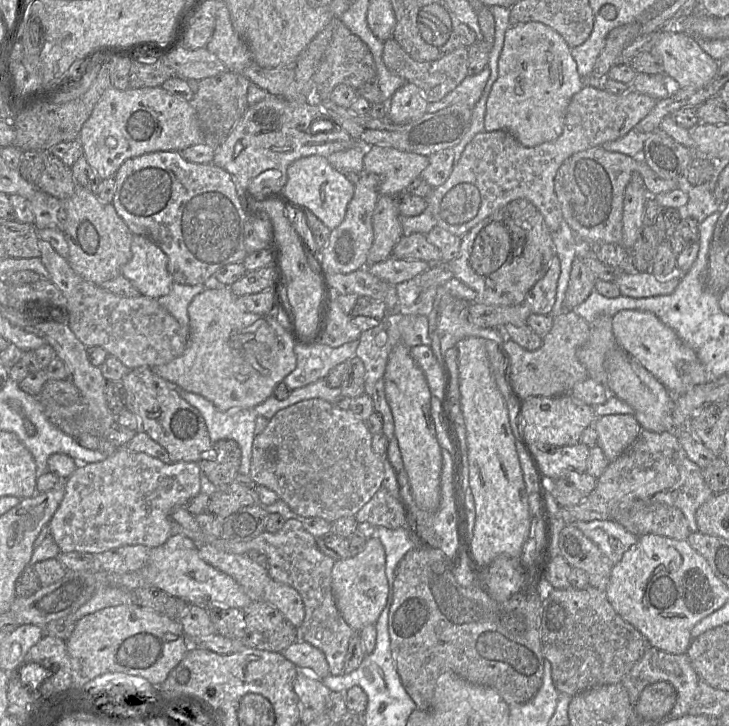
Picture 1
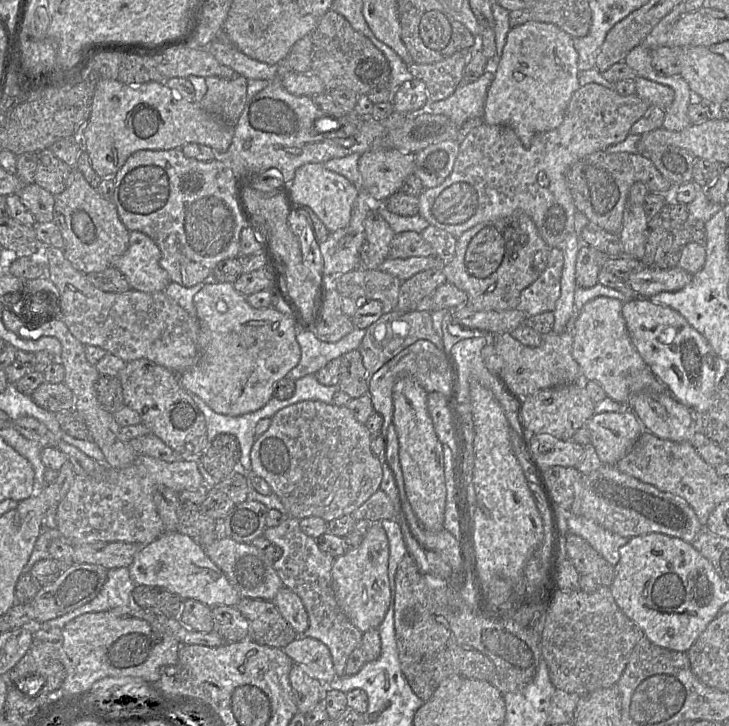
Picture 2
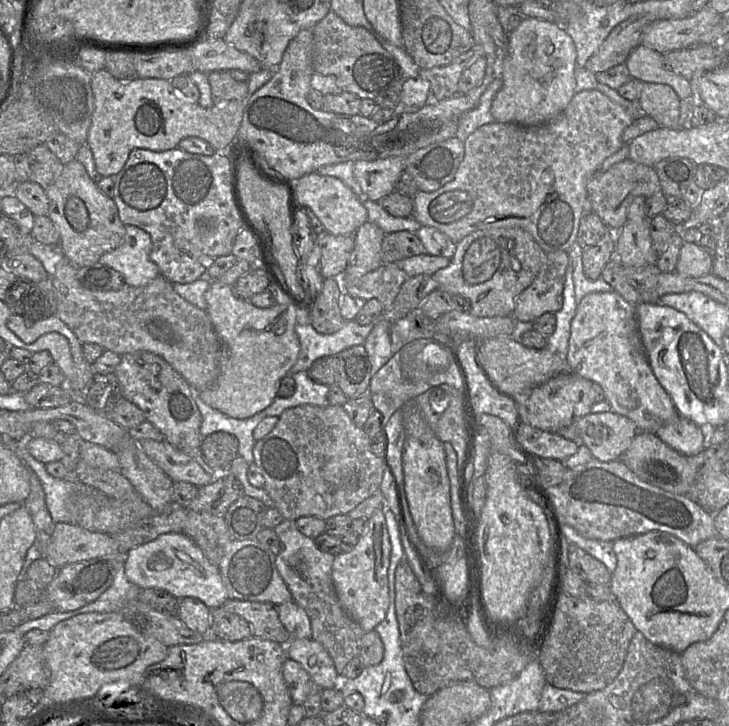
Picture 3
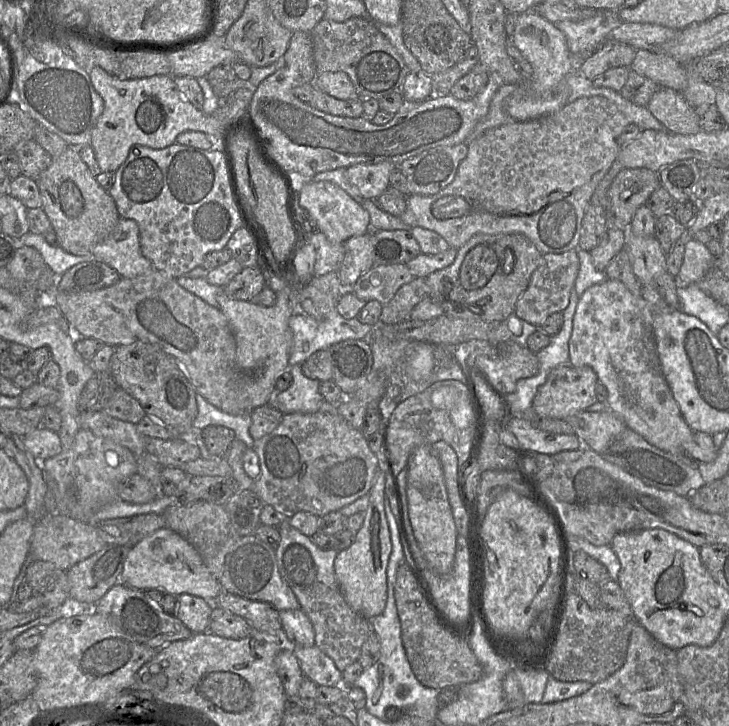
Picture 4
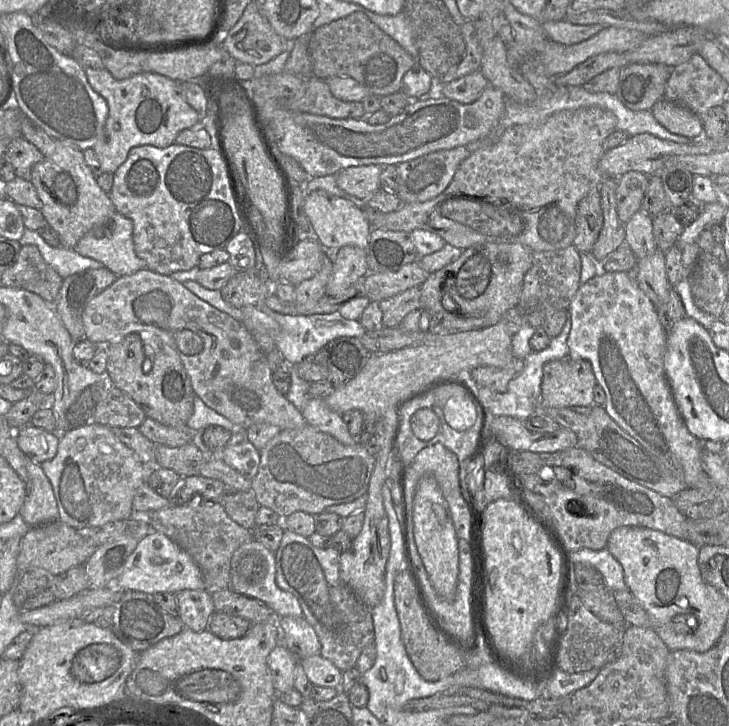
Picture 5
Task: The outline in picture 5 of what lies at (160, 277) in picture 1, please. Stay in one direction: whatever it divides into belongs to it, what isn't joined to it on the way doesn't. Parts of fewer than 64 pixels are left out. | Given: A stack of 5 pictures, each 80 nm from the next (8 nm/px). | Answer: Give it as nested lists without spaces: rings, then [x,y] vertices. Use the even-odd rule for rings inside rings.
[[[117,211],[107,222],[85,234],[73,250],[84,257],[101,262],[117,277],[129,276],[146,269],[146,263],[137,256],[134,249],[133,222]]]

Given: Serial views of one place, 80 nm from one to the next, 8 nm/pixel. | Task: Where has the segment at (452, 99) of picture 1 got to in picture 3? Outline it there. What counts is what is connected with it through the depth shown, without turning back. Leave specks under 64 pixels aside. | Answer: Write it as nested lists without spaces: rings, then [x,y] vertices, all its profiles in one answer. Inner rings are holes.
[[[496,77],[482,94],[478,106],[460,117],[455,137],[464,142],[480,126],[495,122],[491,113],[491,105],[501,87],[502,79]]]

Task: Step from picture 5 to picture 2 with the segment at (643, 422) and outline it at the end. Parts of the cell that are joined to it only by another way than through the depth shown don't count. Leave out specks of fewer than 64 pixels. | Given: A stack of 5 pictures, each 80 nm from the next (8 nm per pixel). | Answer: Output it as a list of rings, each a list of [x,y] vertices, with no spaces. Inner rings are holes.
[[[600,296],[589,301],[578,313],[576,312],[573,357],[580,366],[582,381],[599,383],[607,397],[622,405],[629,405],[631,399],[639,394],[659,394],[667,390],[635,348],[622,315],[623,305],[624,303],[619,299]]]

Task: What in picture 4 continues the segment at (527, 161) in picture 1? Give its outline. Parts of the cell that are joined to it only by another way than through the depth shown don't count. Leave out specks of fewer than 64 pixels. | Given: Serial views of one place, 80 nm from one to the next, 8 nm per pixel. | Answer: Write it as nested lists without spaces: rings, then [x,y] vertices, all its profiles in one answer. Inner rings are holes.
[[[591,96],[581,97],[552,114],[533,120],[504,124],[490,129],[467,145],[467,156],[461,161],[455,178],[448,186],[434,195],[410,194],[407,196],[407,207],[400,219],[412,228],[422,227],[438,233],[447,241],[450,247],[455,249],[461,248],[476,234],[521,234],[527,237],[542,255],[548,253],[560,254],[572,249],[578,249],[585,211],[597,186],[616,160],[621,148],[617,143],[617,138],[628,125],[628,119],[613,102],[602,96]]]

